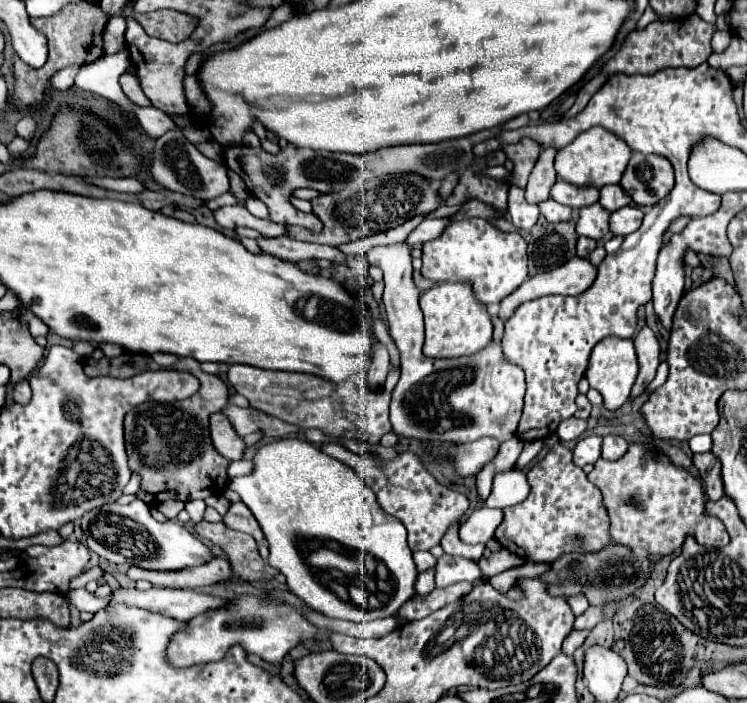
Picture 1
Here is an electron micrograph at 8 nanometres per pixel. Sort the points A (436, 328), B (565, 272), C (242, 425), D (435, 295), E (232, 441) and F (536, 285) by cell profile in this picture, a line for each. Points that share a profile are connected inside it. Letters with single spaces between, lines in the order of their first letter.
A D
B F
C
E

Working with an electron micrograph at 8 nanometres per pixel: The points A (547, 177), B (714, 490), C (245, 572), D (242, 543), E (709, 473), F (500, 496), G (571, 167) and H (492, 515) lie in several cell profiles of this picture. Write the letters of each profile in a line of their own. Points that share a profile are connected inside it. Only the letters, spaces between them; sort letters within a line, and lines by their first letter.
A
B E
C D
F
G
H

